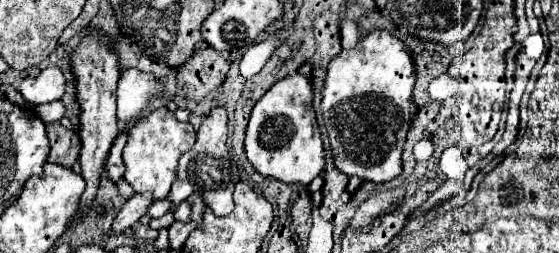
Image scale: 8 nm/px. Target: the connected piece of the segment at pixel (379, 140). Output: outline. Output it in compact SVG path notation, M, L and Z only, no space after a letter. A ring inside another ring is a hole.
M382 29L368 33L356 49L342 51L330 61L322 91L322 115L334 163L342 173L372 183L386 183L402 173L402 147L410 129L414 83L414 63L406 45Z

